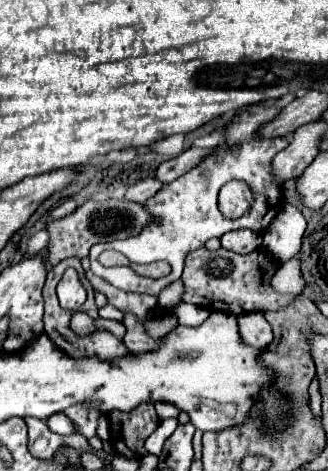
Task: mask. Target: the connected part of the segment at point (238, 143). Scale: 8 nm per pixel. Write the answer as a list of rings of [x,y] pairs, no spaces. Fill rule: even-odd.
[[[263,103],[263,105],[253,105],[249,111],[243,111],[237,119],[227,123],[221,129],[223,141],[213,149],[211,157],[205,157],[199,165],[195,165],[195,169],[187,171],[183,177],[175,179],[173,183],[167,183],[167,189],[161,189],[155,197],[151,197],[151,201],[143,203],[145,211],[151,215],[151,223],[145,225],[139,235],[103,243],[103,245],[91,249],[91,253],[89,253],[91,271],[117,289],[137,291],[137,293],[147,293],[147,295],[159,297],[159,293],[167,285],[181,279],[181,271],[183,271],[187,253],[203,247],[207,239],[221,237],[223,233],[235,231],[235,229],[251,229],[251,231],[263,233],[267,229],[267,225],[271,225],[271,221],[275,219],[279,209],[283,207],[283,183],[275,181],[275,173],[271,173],[271,161],[273,161],[275,153],[279,153],[287,147],[289,139],[275,137],[275,141],[267,141],[265,137],[255,137],[255,133],[259,133],[259,129],[269,119],[277,117],[277,113],[279,113],[279,107],[275,107],[273,103]],[[233,179],[249,183],[249,187],[255,193],[255,203],[247,215],[229,221],[217,209],[217,193],[227,181],[233,181]],[[105,249],[115,249],[115,251],[123,253],[129,261],[135,261],[135,263],[151,263],[157,259],[165,259],[173,271],[163,279],[147,279],[147,277],[135,275],[127,267],[109,269],[97,261],[99,253]]]

